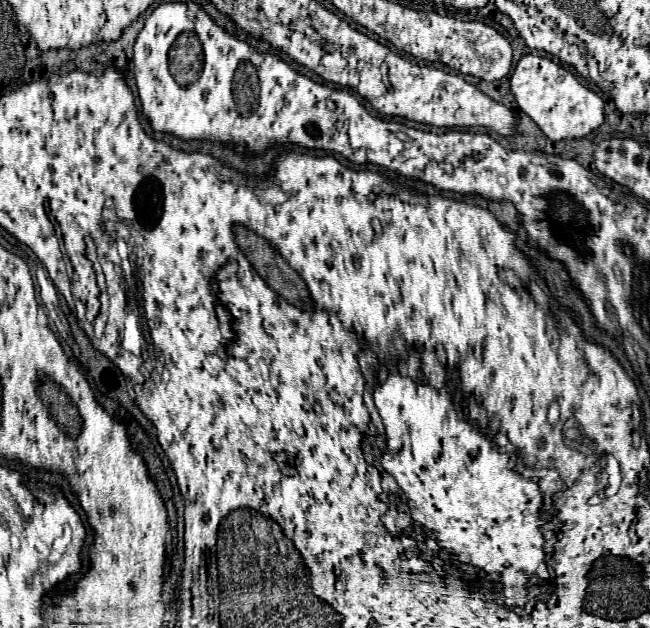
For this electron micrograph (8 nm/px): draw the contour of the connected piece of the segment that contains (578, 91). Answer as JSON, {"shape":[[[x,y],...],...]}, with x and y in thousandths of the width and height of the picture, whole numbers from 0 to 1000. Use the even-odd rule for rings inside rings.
{"shape":[[[806,88],[785,123],[785,145],[791,148],[797,170],[815,183],[849,225],[902,218],[929,196],[929,161],[898,139],[874,110],[843,91]]]}

